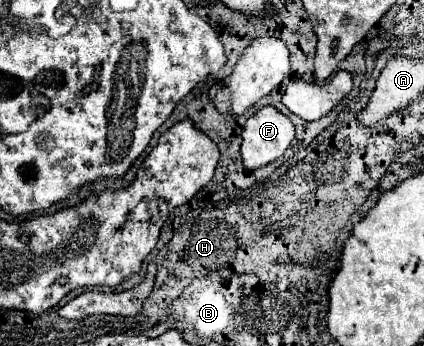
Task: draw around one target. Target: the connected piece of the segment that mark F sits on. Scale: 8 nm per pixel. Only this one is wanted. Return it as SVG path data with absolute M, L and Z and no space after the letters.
M262 106L246 120L242 138L244 164L248 170L256 170L286 152L294 140L294 124L274 106Z

